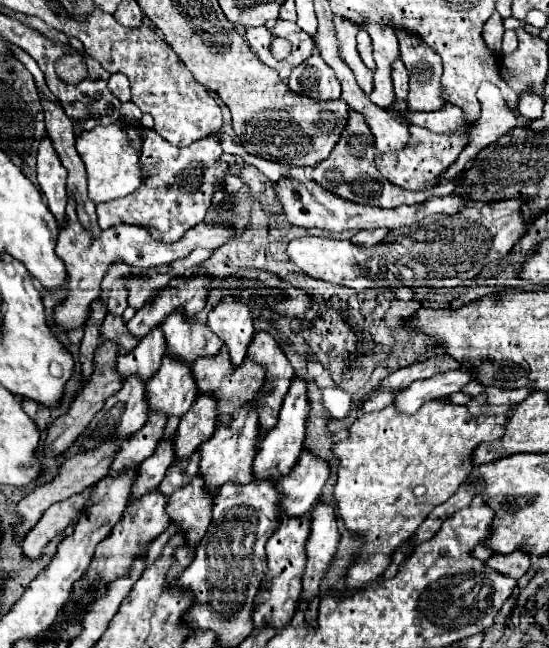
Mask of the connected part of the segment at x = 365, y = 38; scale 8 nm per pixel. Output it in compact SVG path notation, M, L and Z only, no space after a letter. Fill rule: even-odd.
M359 26L359 34L357 34L357 50L359 50L359 56L361 56L361 60L365 62L365 66L375 68L375 62L373 62L373 56L371 56L371 38L369 38L369 34L365 32L363 26Z

